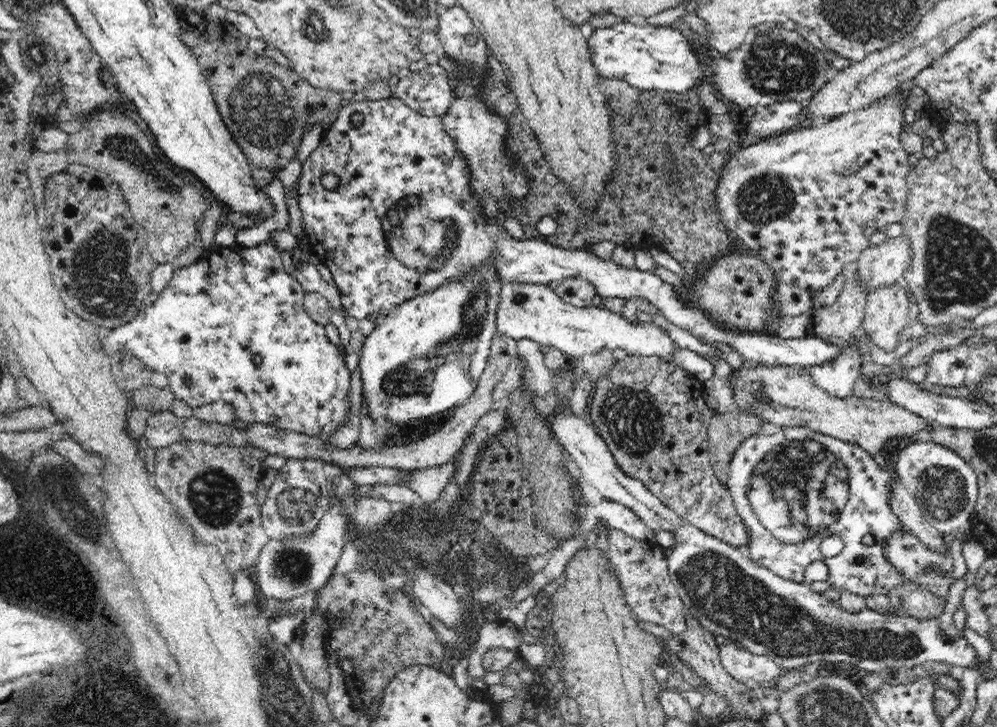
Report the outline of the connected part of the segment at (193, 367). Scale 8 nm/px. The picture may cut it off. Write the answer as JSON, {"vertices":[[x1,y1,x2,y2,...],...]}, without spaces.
{"vertices":[[236,242,230,247,217,246,205,254,203,261,177,270,170,284,158,295,155,302,144,309,144,312,141,312,130,322,111,330,105,338,105,348,109,348,109,352,112,354,117,350,131,351,152,370,166,374,168,385,175,398,187,402,193,408,222,401,230,405,236,419,247,422,249,426,264,424,268,427,274,427,275,430,286,432,286,434,297,432,300,435,329,440,342,425,347,425,350,422,350,416,352,416,351,402,349,401,351,373,344,359,346,357,344,348,332,344,326,336,324,325,318,324,305,309,303,303,305,292,303,286,286,272,280,253,272,245,261,242,246,247,240,246]]}

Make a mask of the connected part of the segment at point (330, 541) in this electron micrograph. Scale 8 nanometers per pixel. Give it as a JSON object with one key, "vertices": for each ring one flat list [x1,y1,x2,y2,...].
{"vertices":[[333,506,331,511,322,517,313,537,297,541,270,539,257,559,256,572,258,572,262,592,270,598,290,600,290,598,302,596,308,590,322,588,329,580,331,569,340,557,346,532,348,532,346,519,344,519,342,511]]}

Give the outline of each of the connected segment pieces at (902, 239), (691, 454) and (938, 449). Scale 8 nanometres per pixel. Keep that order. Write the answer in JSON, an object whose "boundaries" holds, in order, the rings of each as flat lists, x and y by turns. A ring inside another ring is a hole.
{"boundaries":[[[904,232,861,252,858,263,864,283,871,288,893,284,913,261,911,238]],[[628,355,617,361,612,376,597,382,587,409,587,419,606,441,620,468,641,480,681,519,724,542,744,547,748,540,748,529,733,505,728,490,720,484,710,467,708,425,715,412,707,405,703,392,703,382,686,374,675,363,655,356]],[[921,439,918,441,911,442,909,445,904,446,904,448,899,452,898,461,896,464,897,470,897,478,898,480,908,489,908,493,915,498,920,507,920,512,922,516,926,519,926,522,934,529,936,529,939,533,942,533,944,536,948,535,949,540,953,542,954,540,962,540,962,538,969,538,969,531,971,530,971,516,975,511,975,504,979,499,979,490,980,483,978,478,978,473,970,466,959,454,956,454,953,450,950,450,946,446,942,446,941,444,935,443,930,439]]]}

